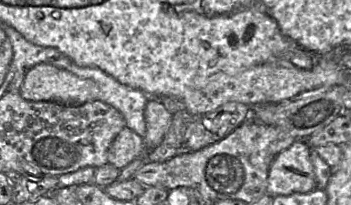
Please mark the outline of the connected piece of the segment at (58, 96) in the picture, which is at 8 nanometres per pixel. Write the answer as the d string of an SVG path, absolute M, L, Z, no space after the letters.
M46 63L30 68L20 89L20 95L27 101L53 101L64 105L94 101L98 94L99 87L94 80L80 78Z

